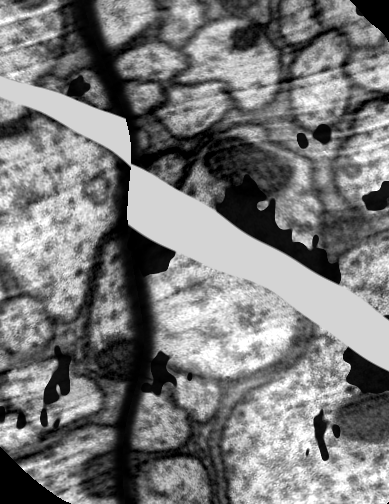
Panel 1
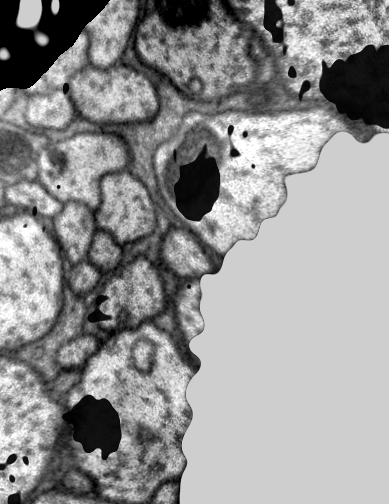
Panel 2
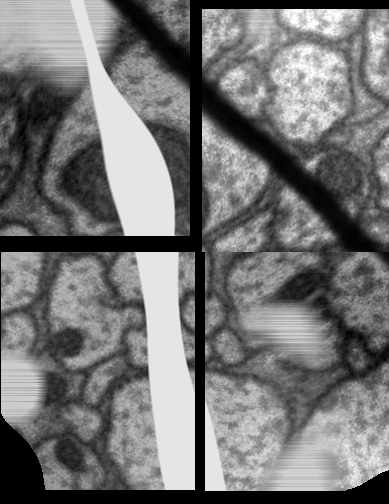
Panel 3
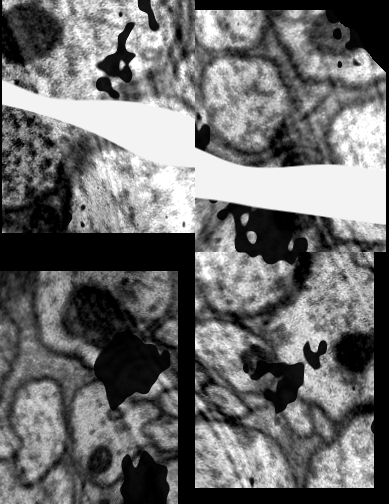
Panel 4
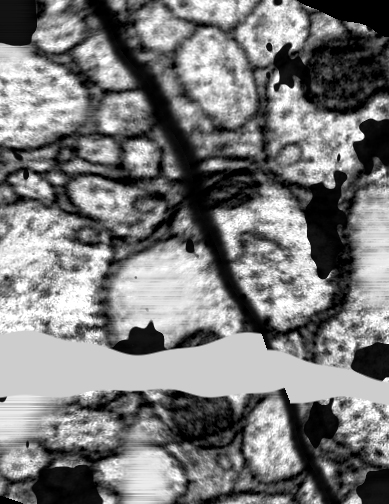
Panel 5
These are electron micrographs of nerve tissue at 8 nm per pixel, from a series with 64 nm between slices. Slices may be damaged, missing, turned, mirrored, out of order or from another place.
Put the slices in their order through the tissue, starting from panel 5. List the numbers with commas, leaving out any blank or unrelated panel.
5, 2, 1, 3, 4

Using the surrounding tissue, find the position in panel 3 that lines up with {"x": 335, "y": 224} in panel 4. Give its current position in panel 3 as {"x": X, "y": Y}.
{"x": 380, "y": 191}

